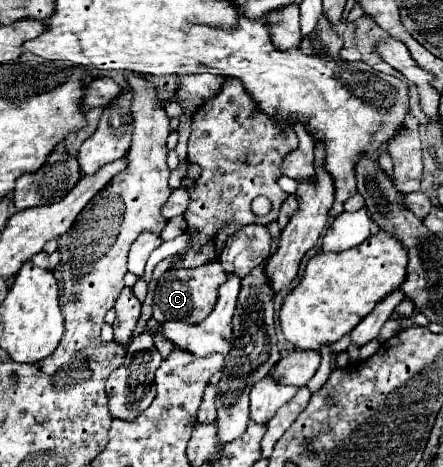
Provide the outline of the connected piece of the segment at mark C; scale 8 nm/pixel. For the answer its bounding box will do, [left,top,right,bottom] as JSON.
[153,261,227,323]

